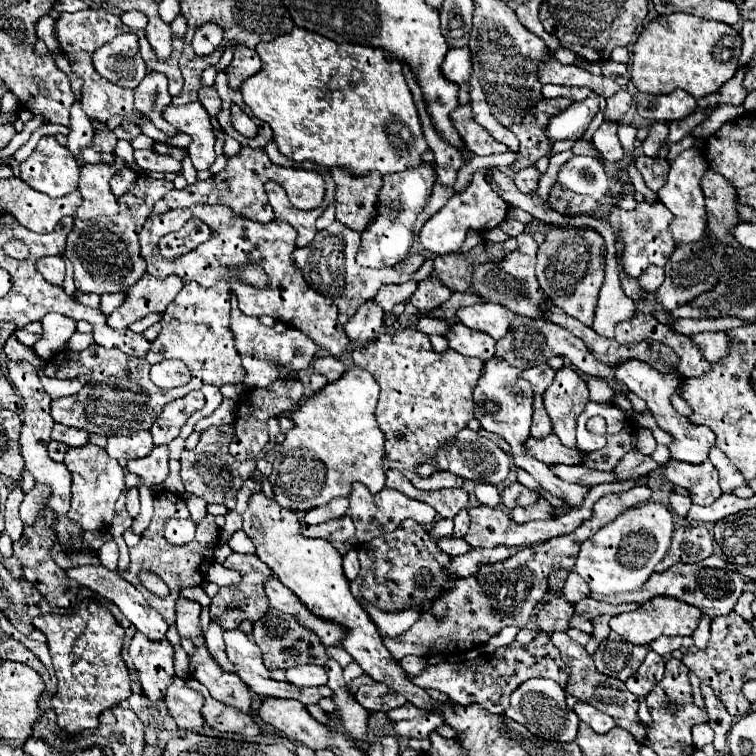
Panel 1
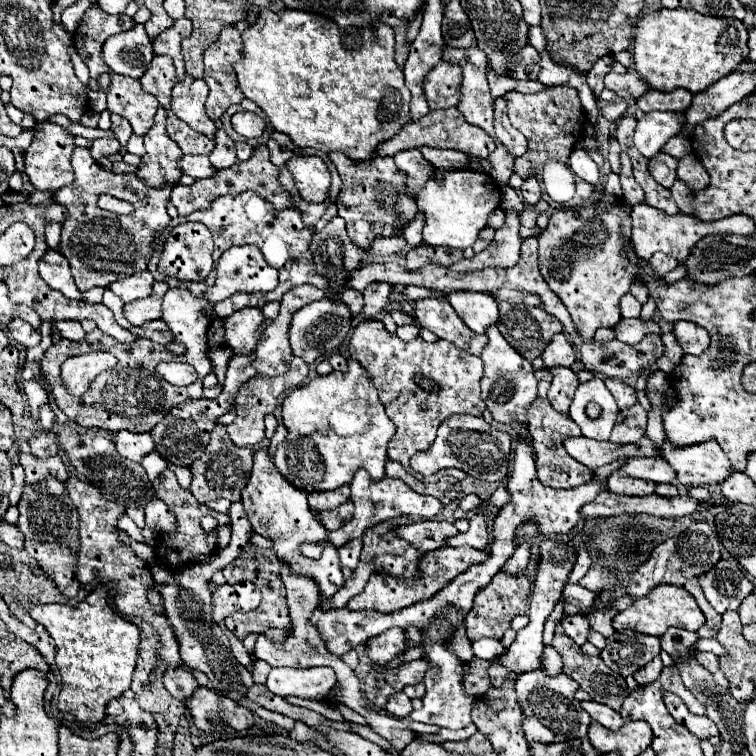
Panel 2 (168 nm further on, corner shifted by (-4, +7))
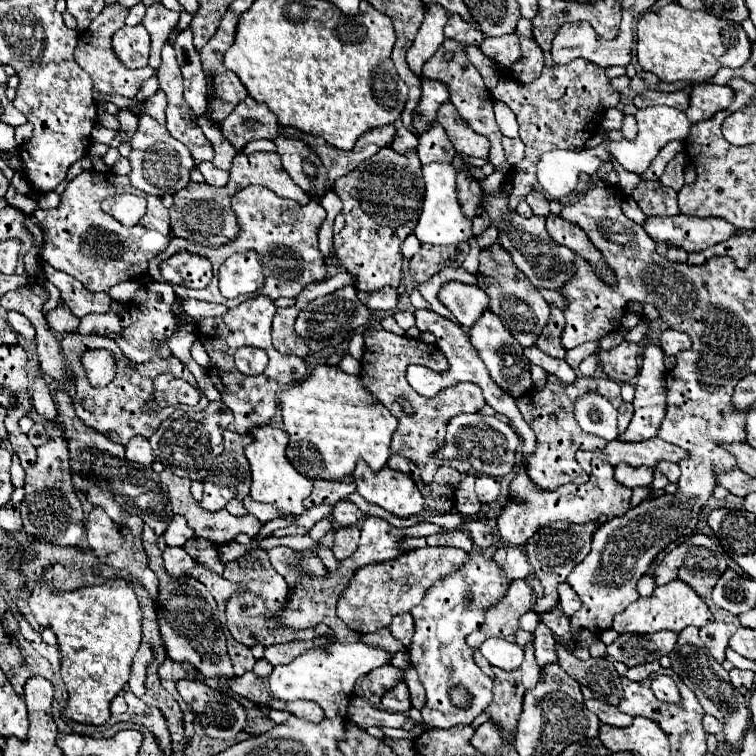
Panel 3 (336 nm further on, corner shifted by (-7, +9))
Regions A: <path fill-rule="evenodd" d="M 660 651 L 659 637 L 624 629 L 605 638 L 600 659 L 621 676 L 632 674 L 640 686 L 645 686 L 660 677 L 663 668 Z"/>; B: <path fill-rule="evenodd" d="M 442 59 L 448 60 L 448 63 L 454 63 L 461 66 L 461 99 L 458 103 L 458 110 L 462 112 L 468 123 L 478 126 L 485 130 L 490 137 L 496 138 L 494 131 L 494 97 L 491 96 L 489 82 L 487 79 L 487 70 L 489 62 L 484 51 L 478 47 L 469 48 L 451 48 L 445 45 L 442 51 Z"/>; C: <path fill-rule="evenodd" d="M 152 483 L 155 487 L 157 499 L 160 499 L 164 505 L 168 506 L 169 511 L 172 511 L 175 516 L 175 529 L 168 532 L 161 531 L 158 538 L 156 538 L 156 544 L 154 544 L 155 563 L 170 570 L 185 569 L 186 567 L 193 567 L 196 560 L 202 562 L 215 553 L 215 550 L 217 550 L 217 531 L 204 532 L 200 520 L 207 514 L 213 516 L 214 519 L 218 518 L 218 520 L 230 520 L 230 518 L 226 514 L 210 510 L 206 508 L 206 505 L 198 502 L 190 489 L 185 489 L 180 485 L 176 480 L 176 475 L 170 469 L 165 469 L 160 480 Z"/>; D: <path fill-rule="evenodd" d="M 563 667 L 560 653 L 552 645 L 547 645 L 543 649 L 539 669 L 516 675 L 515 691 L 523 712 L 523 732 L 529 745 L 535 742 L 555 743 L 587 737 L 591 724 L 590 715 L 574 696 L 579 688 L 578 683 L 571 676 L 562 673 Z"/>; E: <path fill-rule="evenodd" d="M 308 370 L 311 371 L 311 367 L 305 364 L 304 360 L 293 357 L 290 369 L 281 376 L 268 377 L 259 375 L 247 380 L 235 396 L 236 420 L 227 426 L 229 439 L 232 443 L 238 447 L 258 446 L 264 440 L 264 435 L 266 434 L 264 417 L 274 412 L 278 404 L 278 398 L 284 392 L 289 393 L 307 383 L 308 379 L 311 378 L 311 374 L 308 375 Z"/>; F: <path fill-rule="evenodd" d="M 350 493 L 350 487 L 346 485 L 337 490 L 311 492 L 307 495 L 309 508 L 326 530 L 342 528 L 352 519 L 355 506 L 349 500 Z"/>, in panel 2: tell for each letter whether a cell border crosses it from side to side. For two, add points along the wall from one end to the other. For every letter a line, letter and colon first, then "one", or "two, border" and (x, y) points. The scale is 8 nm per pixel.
A: two, border (658, 656), (655, 655), (632, 674)
B: one
C: one
D: two, border (539, 669), (541, 668), (548, 675), (562, 674)
E: one
F: two, border (348, 500), (332, 509), (324, 509), (316, 514)

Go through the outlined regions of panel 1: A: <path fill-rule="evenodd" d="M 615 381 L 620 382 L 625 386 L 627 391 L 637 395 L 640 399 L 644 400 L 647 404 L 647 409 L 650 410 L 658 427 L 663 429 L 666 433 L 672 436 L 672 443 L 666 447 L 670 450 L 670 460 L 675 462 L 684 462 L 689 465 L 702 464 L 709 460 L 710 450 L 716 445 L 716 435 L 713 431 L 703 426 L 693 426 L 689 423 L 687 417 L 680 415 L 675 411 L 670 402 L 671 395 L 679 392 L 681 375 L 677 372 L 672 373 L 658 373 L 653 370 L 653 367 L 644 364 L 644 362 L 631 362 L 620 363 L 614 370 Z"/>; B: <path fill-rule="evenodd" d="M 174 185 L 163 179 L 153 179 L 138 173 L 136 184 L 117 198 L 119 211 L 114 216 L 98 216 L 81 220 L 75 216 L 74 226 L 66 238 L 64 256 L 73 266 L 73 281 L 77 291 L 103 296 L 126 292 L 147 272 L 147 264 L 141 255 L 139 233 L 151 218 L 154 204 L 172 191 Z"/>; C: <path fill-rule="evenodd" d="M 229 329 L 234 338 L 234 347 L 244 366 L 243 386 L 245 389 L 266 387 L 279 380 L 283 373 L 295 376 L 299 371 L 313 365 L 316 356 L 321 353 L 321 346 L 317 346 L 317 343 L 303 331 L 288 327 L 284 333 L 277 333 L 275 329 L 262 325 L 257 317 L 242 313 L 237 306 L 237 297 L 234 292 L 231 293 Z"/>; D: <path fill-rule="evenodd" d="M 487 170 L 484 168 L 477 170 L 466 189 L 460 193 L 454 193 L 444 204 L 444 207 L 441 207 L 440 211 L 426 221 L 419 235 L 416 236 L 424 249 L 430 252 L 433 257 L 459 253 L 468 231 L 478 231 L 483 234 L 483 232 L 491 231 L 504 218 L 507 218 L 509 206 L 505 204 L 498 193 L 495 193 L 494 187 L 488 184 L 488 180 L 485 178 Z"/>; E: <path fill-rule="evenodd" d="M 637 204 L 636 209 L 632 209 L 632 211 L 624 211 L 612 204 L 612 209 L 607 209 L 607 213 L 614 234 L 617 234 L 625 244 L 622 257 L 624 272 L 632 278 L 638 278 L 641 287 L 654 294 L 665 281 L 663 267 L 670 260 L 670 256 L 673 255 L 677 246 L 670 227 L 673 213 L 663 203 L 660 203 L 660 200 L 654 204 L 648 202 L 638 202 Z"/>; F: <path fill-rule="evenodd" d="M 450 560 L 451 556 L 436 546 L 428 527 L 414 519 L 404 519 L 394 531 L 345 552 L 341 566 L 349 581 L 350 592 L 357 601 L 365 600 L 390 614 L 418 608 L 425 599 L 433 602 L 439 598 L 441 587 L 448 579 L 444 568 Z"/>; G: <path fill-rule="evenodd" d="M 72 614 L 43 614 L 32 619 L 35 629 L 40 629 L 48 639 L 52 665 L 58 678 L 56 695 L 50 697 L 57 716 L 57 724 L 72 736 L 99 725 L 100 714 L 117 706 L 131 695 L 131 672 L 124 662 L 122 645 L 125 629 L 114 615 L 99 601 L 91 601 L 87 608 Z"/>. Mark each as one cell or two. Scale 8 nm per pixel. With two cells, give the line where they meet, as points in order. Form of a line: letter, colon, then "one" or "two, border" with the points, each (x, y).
A: one
B: one
C: one
D: one
E: two, border (662, 267), (651, 263), (639, 277)
F: two, border (356, 549), (359, 570), (356, 576), (349, 582)
G: one

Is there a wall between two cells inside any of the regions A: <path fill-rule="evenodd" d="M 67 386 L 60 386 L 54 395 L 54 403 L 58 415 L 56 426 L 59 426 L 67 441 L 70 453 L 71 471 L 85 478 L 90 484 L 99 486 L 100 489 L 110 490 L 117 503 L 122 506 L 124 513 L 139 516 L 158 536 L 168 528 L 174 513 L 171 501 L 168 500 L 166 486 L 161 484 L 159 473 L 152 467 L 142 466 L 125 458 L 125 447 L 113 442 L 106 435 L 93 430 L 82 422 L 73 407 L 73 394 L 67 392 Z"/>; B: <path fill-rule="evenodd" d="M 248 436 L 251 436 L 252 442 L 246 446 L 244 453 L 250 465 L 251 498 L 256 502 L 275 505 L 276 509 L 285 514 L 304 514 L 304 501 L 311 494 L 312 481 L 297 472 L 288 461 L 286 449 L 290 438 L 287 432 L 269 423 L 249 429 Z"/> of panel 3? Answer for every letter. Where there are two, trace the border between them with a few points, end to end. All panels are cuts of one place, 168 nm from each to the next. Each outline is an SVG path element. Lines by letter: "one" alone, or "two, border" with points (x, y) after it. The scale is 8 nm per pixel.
A: one
B: one

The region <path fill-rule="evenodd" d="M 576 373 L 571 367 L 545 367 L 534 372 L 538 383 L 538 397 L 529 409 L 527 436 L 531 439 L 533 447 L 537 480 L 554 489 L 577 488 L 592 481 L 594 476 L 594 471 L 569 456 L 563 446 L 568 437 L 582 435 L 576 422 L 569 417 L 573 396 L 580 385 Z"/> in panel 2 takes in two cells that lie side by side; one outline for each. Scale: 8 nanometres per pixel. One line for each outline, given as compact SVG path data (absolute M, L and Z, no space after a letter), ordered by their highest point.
M545 367L542 370L535 370L534 375L538 383L538 397L536 397L534 404L531 404L529 409L527 436L531 439L533 447L537 480L540 480L543 485L554 489L577 488L581 484L592 481L594 471L588 467L584 467L580 462L574 460L572 456L569 456L563 446L563 442L568 437L582 435L582 432L572 418L556 412L552 404L550 404L547 397L553 379L550 369L546 369Z
M571 367L549 368L552 373L552 382L547 393L548 400L556 412L569 416L569 409L573 396L580 385L576 371Z

